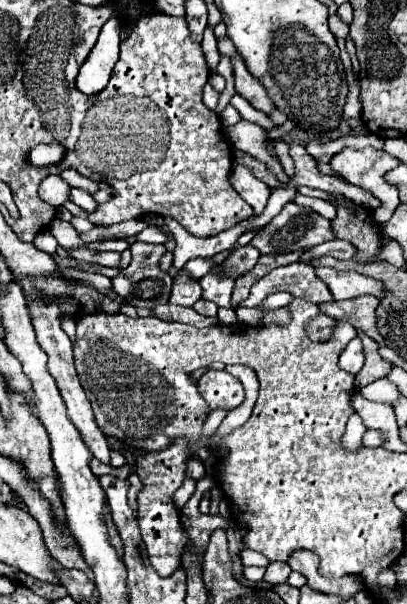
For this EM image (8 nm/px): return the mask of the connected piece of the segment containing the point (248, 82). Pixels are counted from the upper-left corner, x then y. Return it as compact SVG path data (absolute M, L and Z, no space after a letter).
M234 55L232 59L232 69L234 69L234 79L236 79L236 93L242 95L246 101L252 103L252 107L270 113L274 109L270 97L266 95L266 89L262 87L262 83L256 83L258 79L254 79L252 75L248 75L248 69L244 65L244 61L240 59L240 55Z

